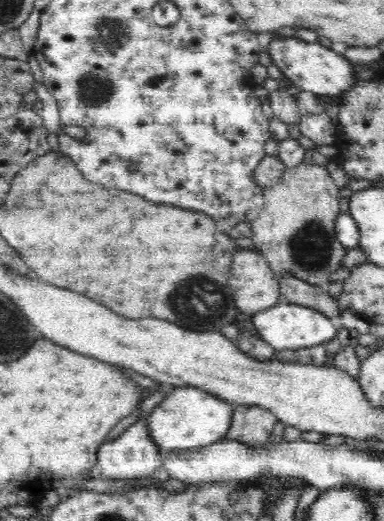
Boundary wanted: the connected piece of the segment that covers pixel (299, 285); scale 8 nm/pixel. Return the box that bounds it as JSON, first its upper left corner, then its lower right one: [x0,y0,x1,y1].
[279,277,342,323]

